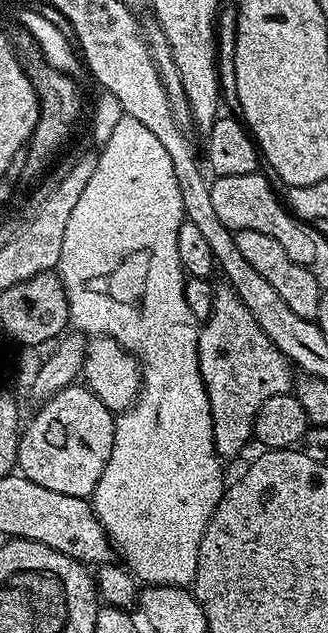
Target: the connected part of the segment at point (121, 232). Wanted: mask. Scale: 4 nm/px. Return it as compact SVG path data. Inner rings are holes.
M123 116L120 123L116 123L116 131L101 146L97 154L96 171L92 171L92 179L88 179L88 187L80 194L80 200L68 219L68 227L64 231L64 251L60 251L58 268L56 270L62 278L64 289L68 295L70 308L70 325L75 330L90 335L111 337L117 345L131 353L138 360L138 367L142 370L142 388L133 405L124 412L117 414L114 423L114 442L112 455L108 455L108 467L104 467L104 475L100 475L100 483L94 488L92 504L94 514L100 519L104 531L127 569L134 574L139 582L146 585L181 585L189 586L193 582L198 570L198 556L200 555L200 539L204 539L204 531L216 511L224 492L222 481L223 458L219 457L214 446L212 435L212 411L208 407L208 391L200 375L200 359L198 358L198 331L200 322L188 307L188 299L184 299L186 274L182 271L180 255L176 252L176 235L180 235L180 227L184 220L184 203L180 199L180 183L176 183L176 171L172 171L172 159L168 159L168 151L160 147L156 135L144 127L144 123L136 123L136 119Z

